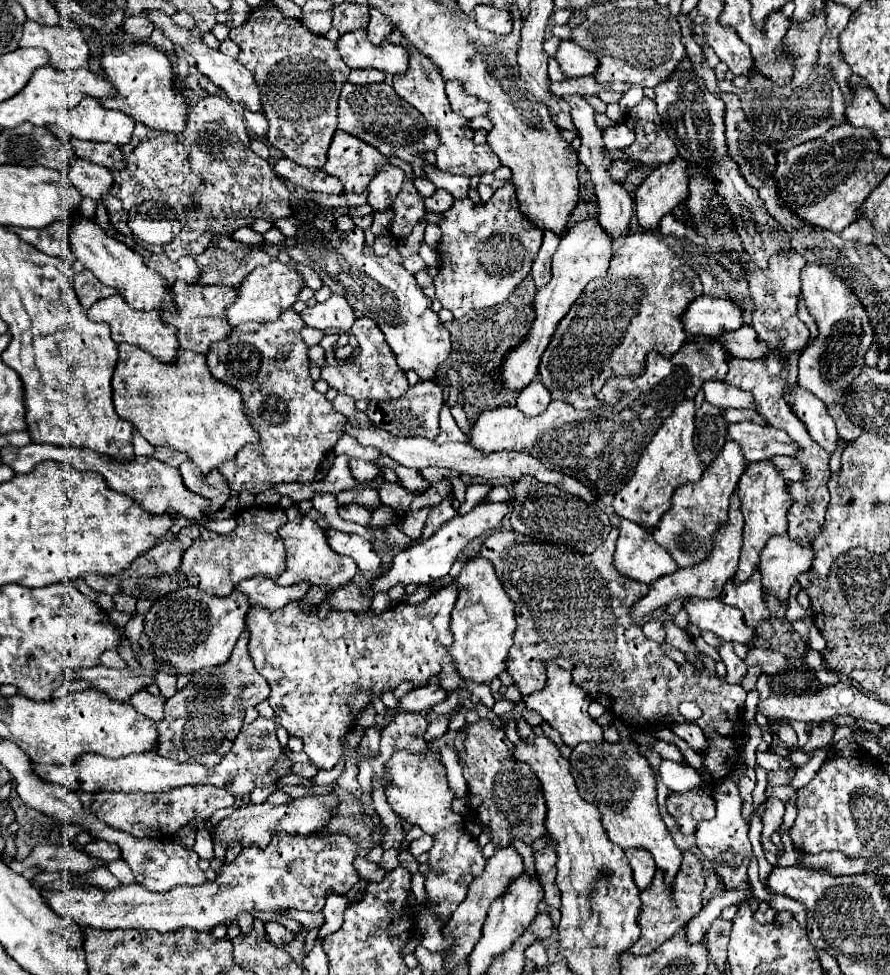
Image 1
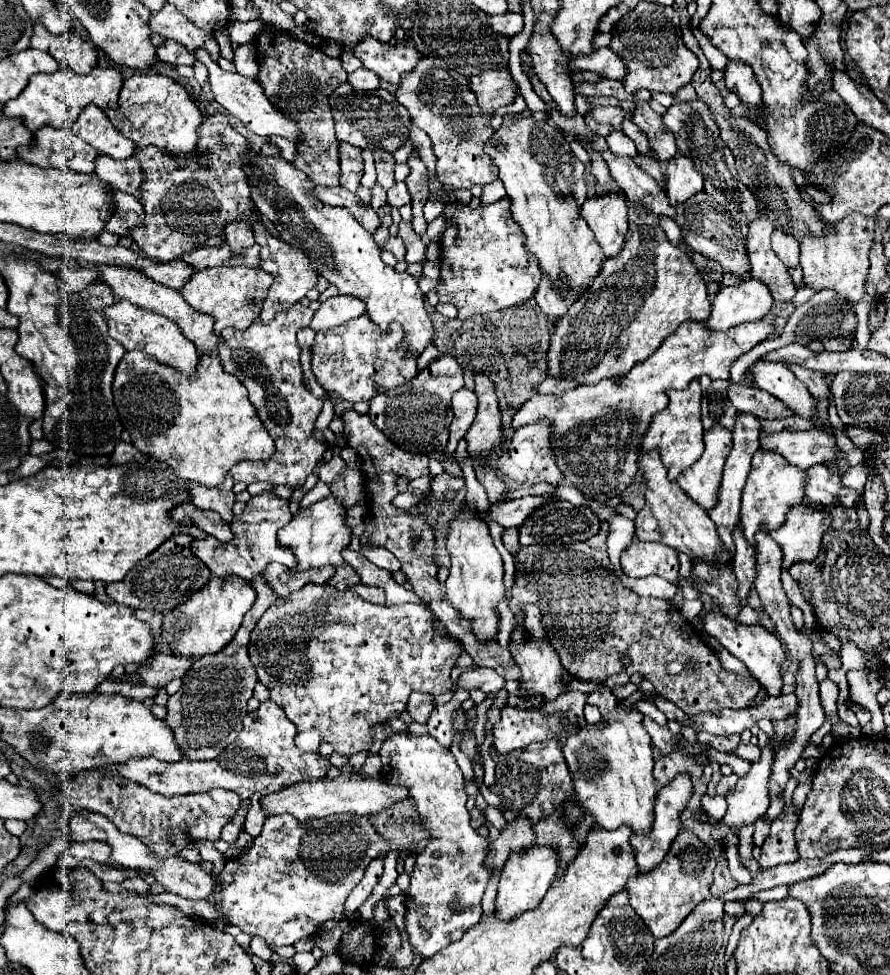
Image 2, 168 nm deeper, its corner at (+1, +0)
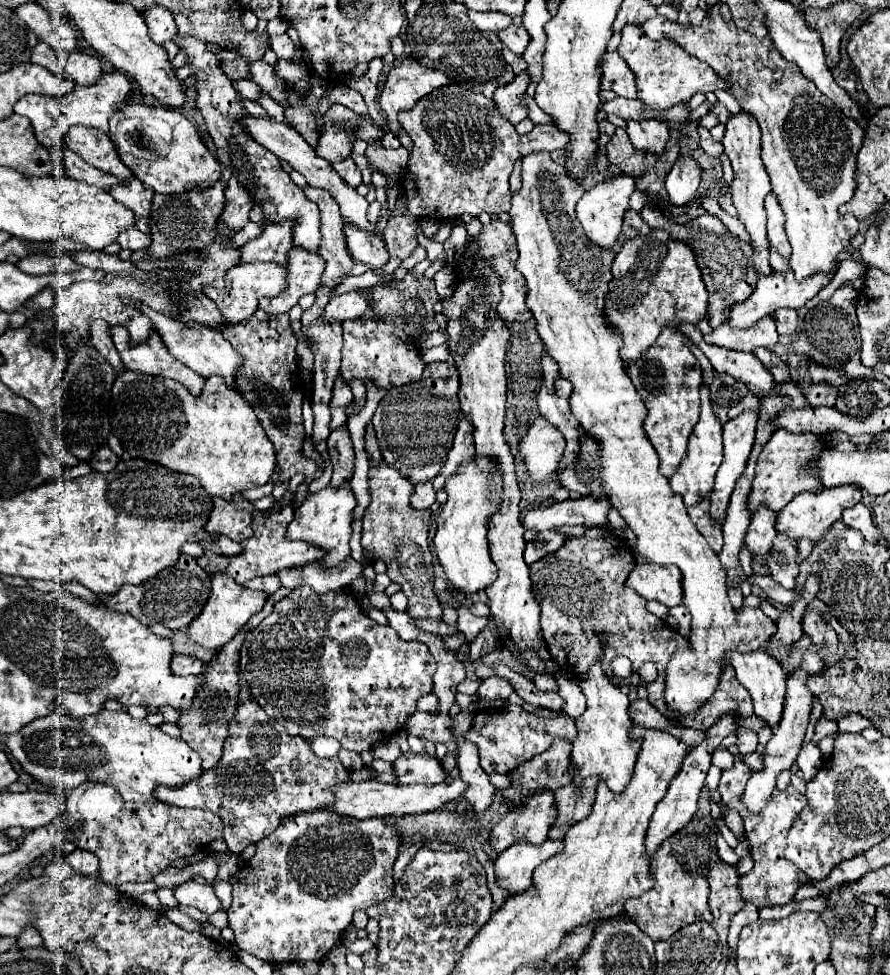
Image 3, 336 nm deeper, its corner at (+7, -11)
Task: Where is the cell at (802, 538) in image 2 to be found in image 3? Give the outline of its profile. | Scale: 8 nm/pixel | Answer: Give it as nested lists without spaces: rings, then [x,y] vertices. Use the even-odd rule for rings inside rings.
[[[835,486],[829,490],[821,490],[821,494],[799,494],[797,498],[793,498],[793,502],[789,502],[777,514],[775,530],[787,538],[793,538],[793,540],[809,538],[809,540],[813,540],[813,544],[817,544],[829,532],[833,522],[837,522],[841,518],[841,512],[845,508],[855,506],[859,500],[861,500],[859,486]]]

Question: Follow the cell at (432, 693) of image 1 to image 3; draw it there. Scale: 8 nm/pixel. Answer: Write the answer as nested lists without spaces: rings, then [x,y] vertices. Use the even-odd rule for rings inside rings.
[[[491,676],[487,680],[481,682],[479,690],[477,690],[477,696],[479,698],[487,698],[487,700],[507,700],[509,694],[513,692],[513,688],[509,686],[509,682],[505,682],[505,678],[497,678],[497,676]]]

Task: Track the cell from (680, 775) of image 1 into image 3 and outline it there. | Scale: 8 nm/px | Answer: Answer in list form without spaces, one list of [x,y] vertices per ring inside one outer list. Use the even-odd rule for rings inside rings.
[[[719,842],[719,844],[717,844],[717,850],[719,850],[721,860],[725,860],[725,862],[729,862],[729,864],[733,864],[733,866],[739,862],[739,856],[733,852],[733,848],[731,848],[727,842]]]

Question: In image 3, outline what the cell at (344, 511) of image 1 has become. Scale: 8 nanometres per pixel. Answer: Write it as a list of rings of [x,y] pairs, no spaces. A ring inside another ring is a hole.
[[[341,426],[329,434],[327,448],[331,454],[331,464],[333,464],[333,478],[331,478],[329,486],[339,488],[343,484],[351,482],[353,460],[355,460],[353,444],[351,444],[351,438],[349,438],[349,432],[345,426]]]

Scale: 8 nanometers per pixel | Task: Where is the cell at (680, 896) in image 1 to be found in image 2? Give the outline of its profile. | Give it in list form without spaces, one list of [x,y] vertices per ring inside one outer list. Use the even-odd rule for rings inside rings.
[[[681,831],[673,839],[665,859],[655,869],[637,875],[627,883],[629,903],[651,929],[655,939],[671,935],[683,923],[683,919],[697,907],[697,903],[701,903],[703,899],[711,899],[709,887],[715,865],[717,863],[711,849],[693,831]]]

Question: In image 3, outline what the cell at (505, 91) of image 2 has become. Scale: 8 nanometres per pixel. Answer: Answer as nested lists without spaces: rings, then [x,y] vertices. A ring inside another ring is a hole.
[[[521,72],[515,76],[513,82],[499,86],[493,94],[493,104],[499,110],[501,116],[505,116],[511,124],[521,122],[523,118],[527,118],[527,106],[523,104],[521,96],[525,94],[529,84],[529,74]]]

